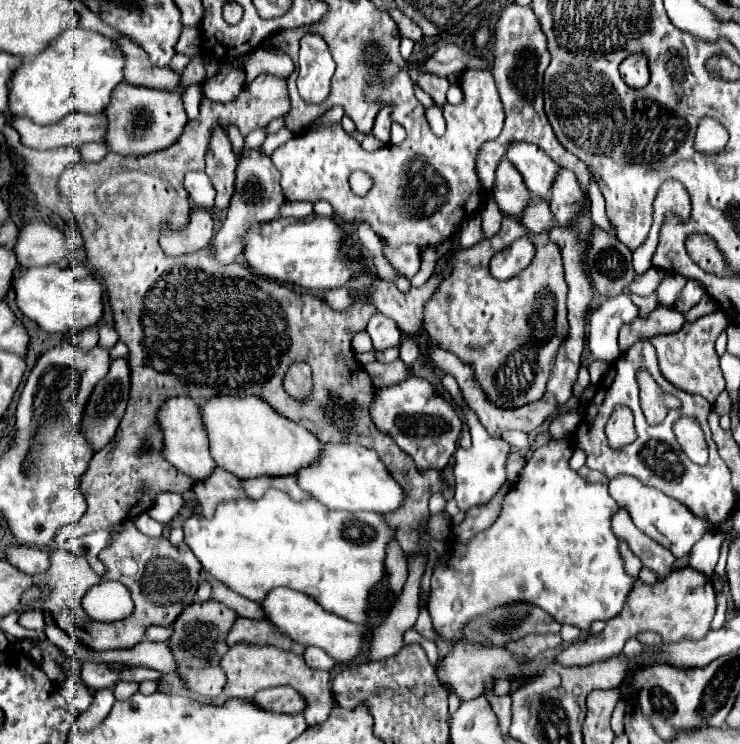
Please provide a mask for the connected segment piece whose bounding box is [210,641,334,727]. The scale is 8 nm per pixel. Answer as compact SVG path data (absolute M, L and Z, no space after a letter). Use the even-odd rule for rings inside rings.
M238 641L236 645L228 647L228 653L224 653L224 657L220 659L220 667L226 673L226 685L224 685L222 695L218 699L210 699L210 703L222 703L228 697L250 697L252 699L260 689L290 685L290 687L298 689L308 701L304 717L306 717L306 723L310 727L324 723L332 713L334 701L330 699L330 691L328 691L330 673L310 669L300 655L294 655L290 651L282 651L274 645L258 645L258 643Z

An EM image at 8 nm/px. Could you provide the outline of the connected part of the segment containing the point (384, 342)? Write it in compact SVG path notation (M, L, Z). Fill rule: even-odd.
M376 313L366 327L368 335L372 337L374 351L384 351L388 347L396 347L402 341L402 331L394 325L390 317L384 317L382 313Z

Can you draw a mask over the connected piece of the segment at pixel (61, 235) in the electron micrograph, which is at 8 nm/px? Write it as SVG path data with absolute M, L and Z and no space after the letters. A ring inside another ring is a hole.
M28 223L18 233L14 253L22 267L66 267L72 247L68 243L68 235L58 227L48 223Z

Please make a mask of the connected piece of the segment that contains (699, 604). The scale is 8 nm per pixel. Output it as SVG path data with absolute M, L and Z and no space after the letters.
M692 567L676 569L670 573L670 577L654 585L642 583L638 579L628 595L624 611L612 621L606 621L602 633L588 635L584 641L580 639L568 645L568 649L564 649L554 661L564 667L584 667L598 661L606 661L610 657L620 655L624 643L642 631L658 633L664 643L676 643L680 639L700 639L704 637L704 633L710 631L710 621L714 617L714 611L716 611L716 591L712 581L710 577Z

